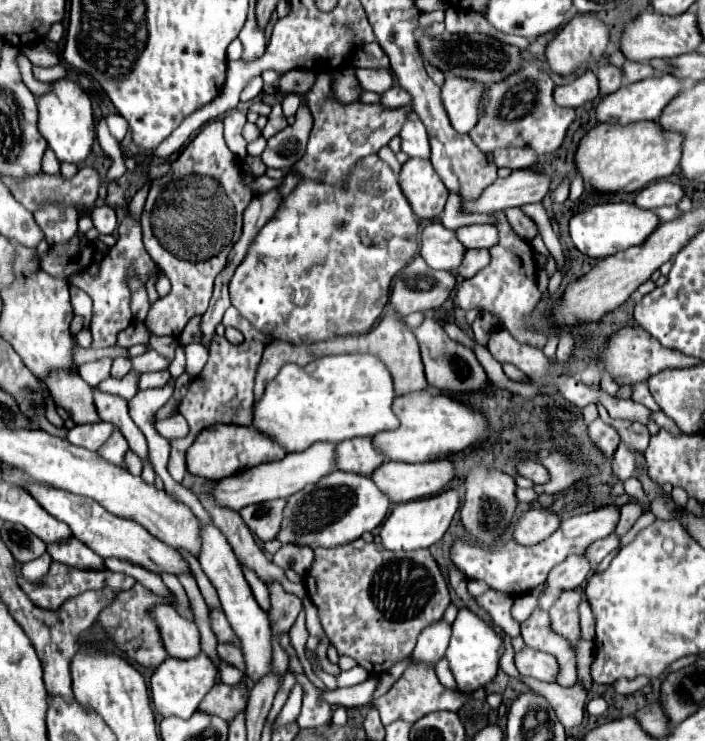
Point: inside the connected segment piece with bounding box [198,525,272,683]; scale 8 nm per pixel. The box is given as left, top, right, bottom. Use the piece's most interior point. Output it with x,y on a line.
218,561

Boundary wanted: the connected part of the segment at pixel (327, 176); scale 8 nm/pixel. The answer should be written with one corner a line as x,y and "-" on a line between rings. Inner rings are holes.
320,73
314,87
306,93
308,97
308,107
314,117
314,127
310,131
308,139
308,149
306,155
292,167
302,179
320,179
330,185
336,185
342,181
342,177
348,175
350,167
366,155
378,153
380,147
384,147
394,135
400,133
400,127
408,121
408,115
412,113
412,105
408,107
398,107
392,111
390,107
380,107
376,105
366,105
366,103
340,103
334,97
332,91
332,73

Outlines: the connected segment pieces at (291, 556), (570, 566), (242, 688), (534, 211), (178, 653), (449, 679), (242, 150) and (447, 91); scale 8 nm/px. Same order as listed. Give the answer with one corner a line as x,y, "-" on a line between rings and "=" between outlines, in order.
282,545
278,553
272,557
272,561
282,569
292,569
298,575
306,575
308,567
312,567
314,551
310,547
300,545
=
570,555
570,559
564,559
564,563
558,563
546,579
548,589
540,597
538,607
548,611
562,591
580,587
590,577
590,571
592,565
588,563
588,559
584,559
584,555
=
244,681
236,685
226,685
226,683
216,683
206,699
200,703
200,711
220,715
222,719
232,719
238,711
246,707
248,701
248,685
=
532,203
532,205
524,205
524,207
520,207
534,223
538,223
538,227
540,227
540,231
546,235
546,237
550,237
550,235
554,235
554,231
552,231
552,225
550,225
550,219
548,219
548,215
546,215
546,211
544,211
544,207
540,205
540,203
=
156,605
150,615
160,627
160,637
164,639
164,649
168,655
178,659
190,659
200,651
200,633
194,621
182,617
172,605
=
442,657
442,659
436,663
436,675
438,675
438,679
442,681
442,685
446,685
446,687
450,687
450,689
456,689
456,681
454,681
454,675
452,675
452,671
450,671
450,667
448,667
448,659
446,659
446,657
=
230,111
224,117
224,141
228,145
228,149
238,155
238,159
246,157
246,141
242,137
242,127
246,123
246,115
240,111
=
448,77
442,85
442,101
450,123
458,133
468,133
480,115
480,99
484,97
484,83
468,83
468,79

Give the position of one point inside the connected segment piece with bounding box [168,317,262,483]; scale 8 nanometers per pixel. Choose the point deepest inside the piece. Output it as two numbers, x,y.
224,391

